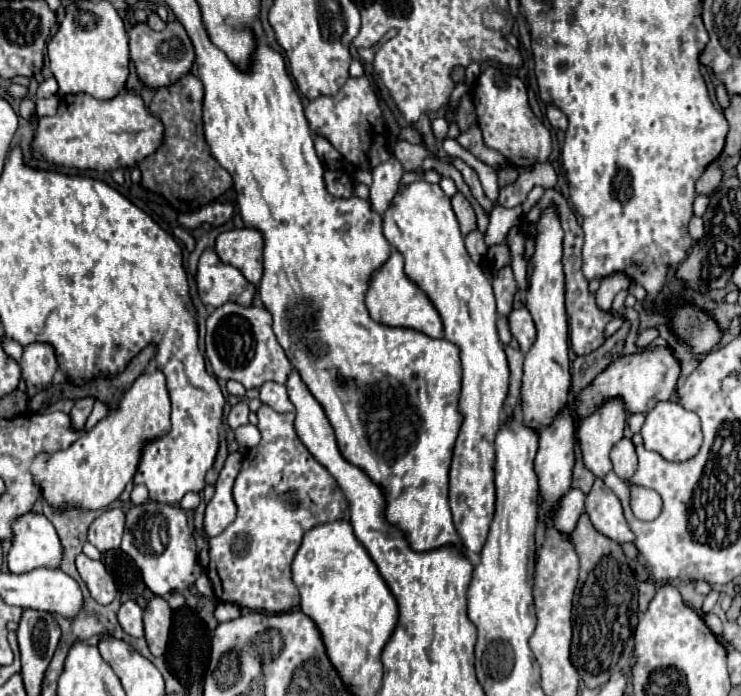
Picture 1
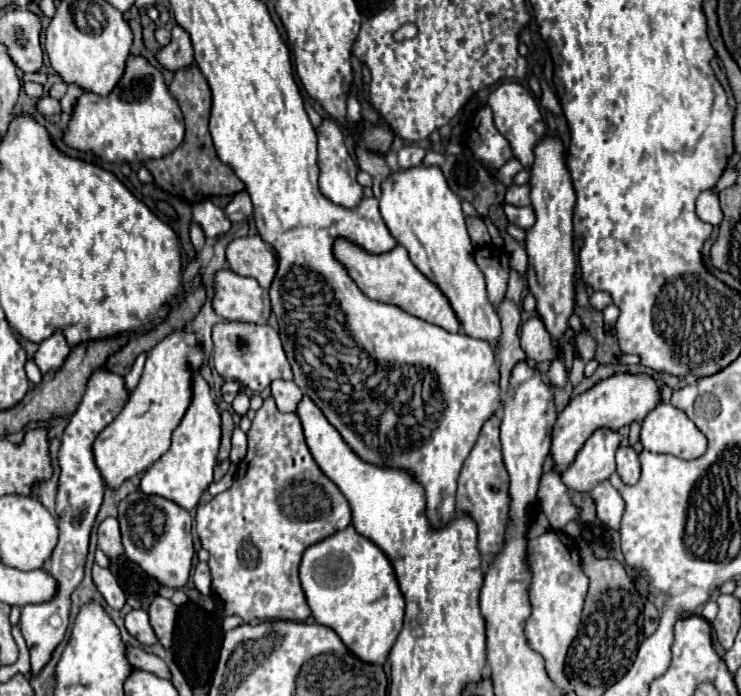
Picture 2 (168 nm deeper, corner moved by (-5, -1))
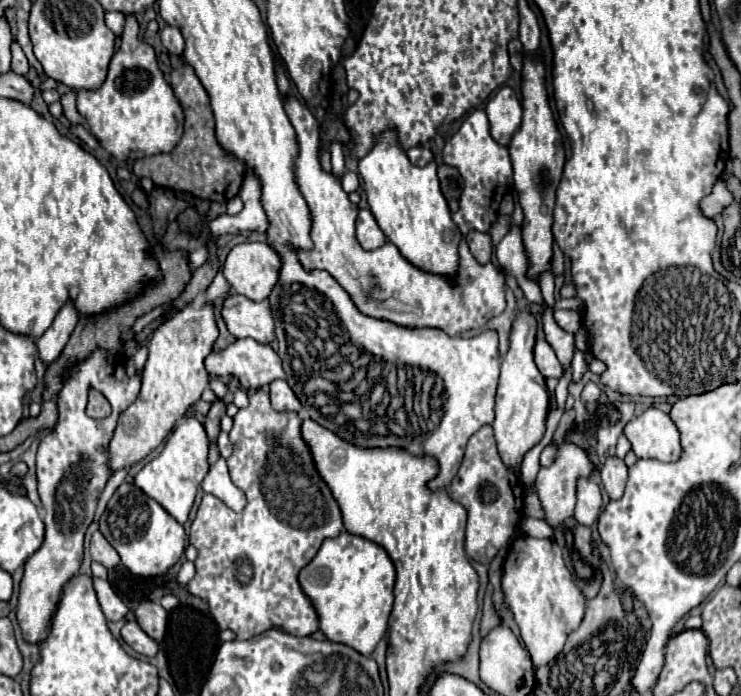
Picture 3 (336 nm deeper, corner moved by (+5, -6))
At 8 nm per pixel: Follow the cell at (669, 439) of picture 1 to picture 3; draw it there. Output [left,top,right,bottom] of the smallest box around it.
[624,408,682,462]

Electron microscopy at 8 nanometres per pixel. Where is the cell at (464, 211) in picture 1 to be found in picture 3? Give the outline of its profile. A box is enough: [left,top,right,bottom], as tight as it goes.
[466,230,492,264]

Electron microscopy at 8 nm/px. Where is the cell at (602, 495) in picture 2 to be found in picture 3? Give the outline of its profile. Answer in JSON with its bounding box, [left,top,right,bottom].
[574,478,602,526]

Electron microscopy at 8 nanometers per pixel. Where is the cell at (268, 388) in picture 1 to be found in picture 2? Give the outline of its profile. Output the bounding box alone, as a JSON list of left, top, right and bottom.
[270,379,304,413]

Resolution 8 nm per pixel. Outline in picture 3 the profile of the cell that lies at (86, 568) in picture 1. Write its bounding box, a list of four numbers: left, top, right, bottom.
[92,578,128,620]

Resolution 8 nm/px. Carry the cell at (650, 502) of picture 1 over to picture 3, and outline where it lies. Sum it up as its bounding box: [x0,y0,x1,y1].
[600,456,628,500]

